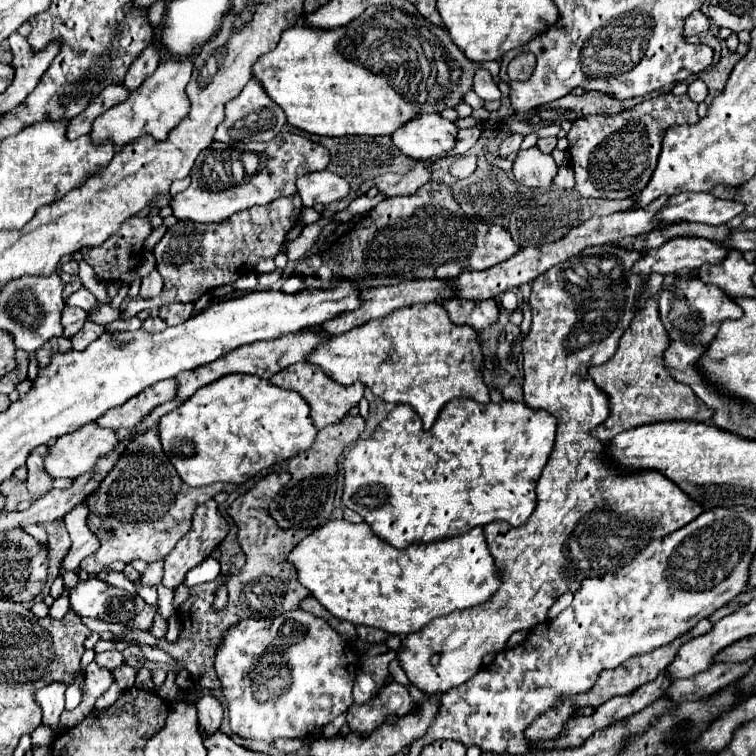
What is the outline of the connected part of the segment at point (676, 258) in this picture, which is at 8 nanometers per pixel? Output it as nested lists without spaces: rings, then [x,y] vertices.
[[[673,238],[673,240],[665,242],[663,246],[655,248],[655,250],[645,250],[643,256],[633,264],[631,270],[639,276],[647,276],[647,274],[653,274],[653,272],[659,272],[663,276],[665,274],[677,274],[683,268],[699,268],[705,262],[717,264],[719,260],[723,260],[725,254],[727,254],[727,248],[715,244],[707,238]]]

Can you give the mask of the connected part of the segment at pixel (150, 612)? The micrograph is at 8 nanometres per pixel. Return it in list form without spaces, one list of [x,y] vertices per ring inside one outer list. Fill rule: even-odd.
[[[145,606],[129,624],[127,628],[137,628],[137,630],[149,630],[151,628],[151,622],[153,622],[153,616],[155,616],[155,608],[151,606]]]

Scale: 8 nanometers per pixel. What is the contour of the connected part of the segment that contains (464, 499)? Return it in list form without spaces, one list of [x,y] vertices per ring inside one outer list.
[[[455,398],[439,412],[429,432],[423,430],[419,416],[411,408],[399,404],[371,436],[357,440],[347,452],[341,502],[357,512],[381,540],[395,548],[449,538],[495,520],[521,526],[535,510],[535,486],[551,456],[553,444],[555,418],[547,416],[547,412],[533,412],[523,402],[479,404],[469,398]]]

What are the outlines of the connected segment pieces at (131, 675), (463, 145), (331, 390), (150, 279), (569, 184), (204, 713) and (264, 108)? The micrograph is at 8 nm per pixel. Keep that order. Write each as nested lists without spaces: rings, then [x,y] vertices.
[[[121,664],[121,666],[113,668],[113,670],[111,670],[111,676],[113,676],[113,680],[119,684],[121,690],[127,690],[127,688],[135,686],[135,668],[131,668],[131,666],[127,666],[127,664]]]
[[[479,128],[459,130],[459,132],[457,132],[457,138],[455,138],[455,148],[453,148],[447,156],[463,156],[463,154],[479,140],[479,136],[481,136]]]
[[[299,362],[299,364],[293,364],[291,368],[283,368],[283,372],[277,372],[271,378],[271,382],[275,386],[279,386],[279,388],[293,390],[293,392],[297,392],[297,394],[301,394],[305,398],[305,402],[311,408],[311,418],[313,418],[313,424],[315,424],[317,430],[323,430],[325,426],[337,424],[339,420],[343,420],[349,414],[349,410],[359,404],[359,400],[363,398],[363,390],[365,390],[363,384],[359,384],[359,382],[355,382],[351,386],[335,384],[319,368],[313,368],[307,362]]]
[[[151,272],[149,276],[145,276],[141,280],[141,292],[139,292],[139,296],[143,296],[143,298],[157,296],[161,292],[161,288],[163,288],[163,280],[161,280],[159,272]]]
[[[559,166],[559,172],[555,174],[555,184],[563,188],[573,188],[575,186],[575,176],[571,166]]]
[[[203,696],[197,702],[197,716],[199,716],[199,734],[203,738],[213,736],[223,720],[223,708],[221,702],[213,696]]]
[[[251,80],[237,98],[233,98],[231,102],[227,102],[225,106],[225,120],[217,126],[215,130],[215,140],[217,142],[227,142],[227,144],[233,144],[233,142],[247,142],[247,140],[255,140],[255,142],[269,142],[273,140],[283,124],[285,124],[285,114],[283,110],[263,92],[263,88],[259,88],[259,82],[257,80]]]

